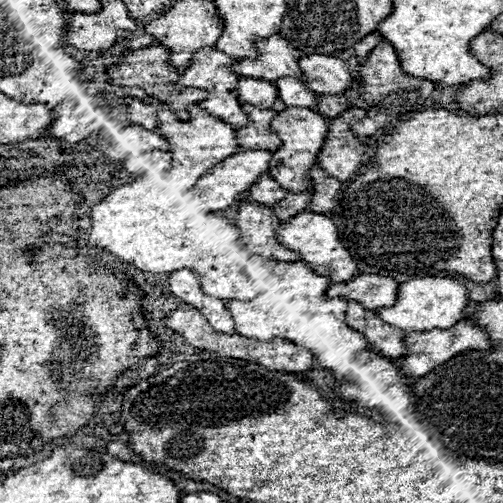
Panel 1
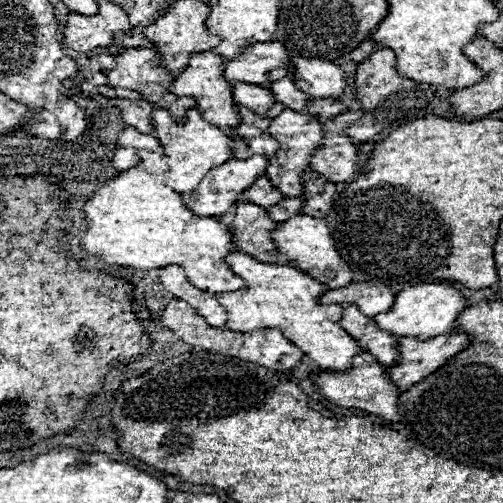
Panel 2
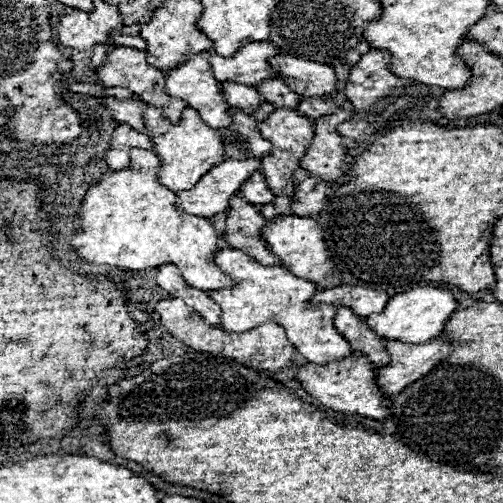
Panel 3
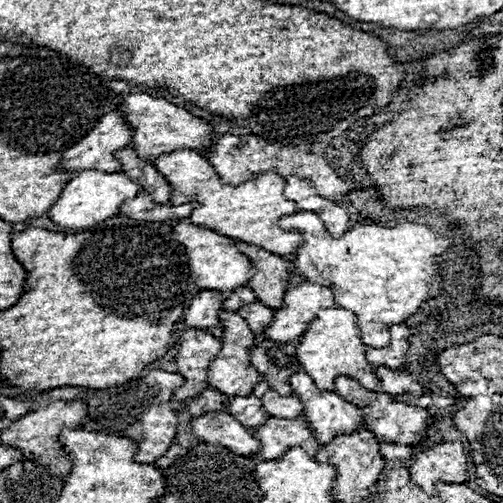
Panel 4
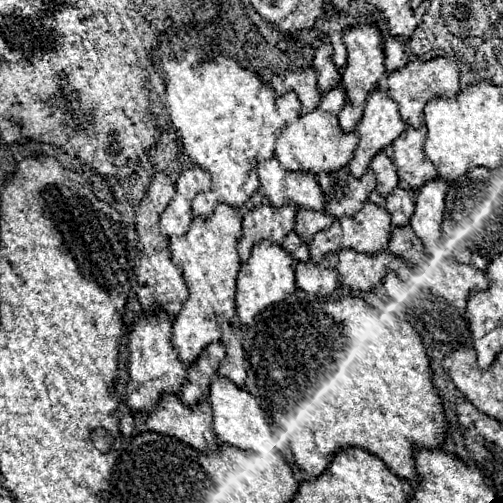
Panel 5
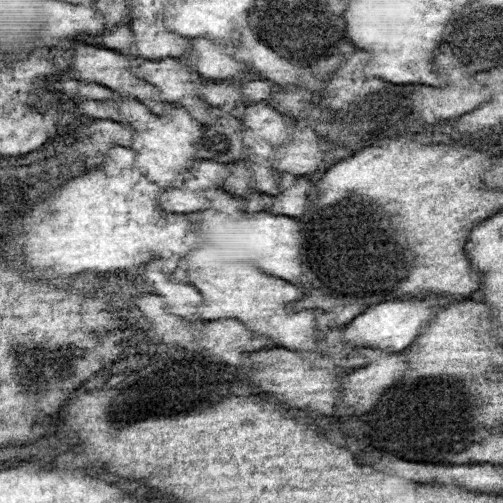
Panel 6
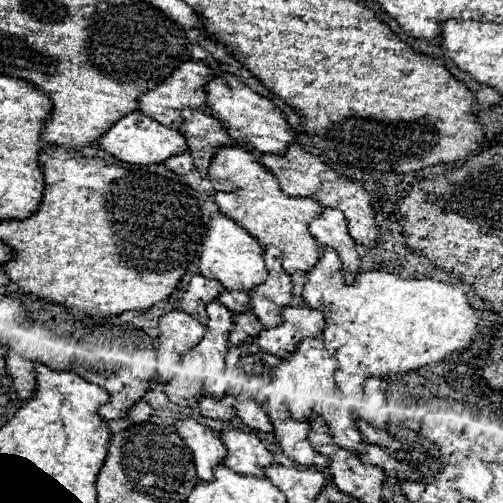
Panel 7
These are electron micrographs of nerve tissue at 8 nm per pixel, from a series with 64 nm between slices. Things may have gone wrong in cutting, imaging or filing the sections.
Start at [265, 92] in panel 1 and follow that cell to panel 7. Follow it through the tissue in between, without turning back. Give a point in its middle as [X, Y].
[250, 413]

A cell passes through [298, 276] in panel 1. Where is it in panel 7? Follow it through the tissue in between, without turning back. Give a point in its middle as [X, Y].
[276, 219]

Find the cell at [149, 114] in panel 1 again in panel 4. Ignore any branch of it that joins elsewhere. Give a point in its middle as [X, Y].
[394, 382]

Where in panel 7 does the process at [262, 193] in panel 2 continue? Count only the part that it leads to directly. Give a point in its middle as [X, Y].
[246, 325]

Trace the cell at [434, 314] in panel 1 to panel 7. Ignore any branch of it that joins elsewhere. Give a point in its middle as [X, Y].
[138, 139]

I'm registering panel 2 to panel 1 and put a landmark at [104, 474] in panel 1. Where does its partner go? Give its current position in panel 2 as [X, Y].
[101, 470]

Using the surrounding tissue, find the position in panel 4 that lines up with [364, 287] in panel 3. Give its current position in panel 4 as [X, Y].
[137, 225]

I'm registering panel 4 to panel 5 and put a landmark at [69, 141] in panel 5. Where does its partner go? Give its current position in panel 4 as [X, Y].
[415, 115]

